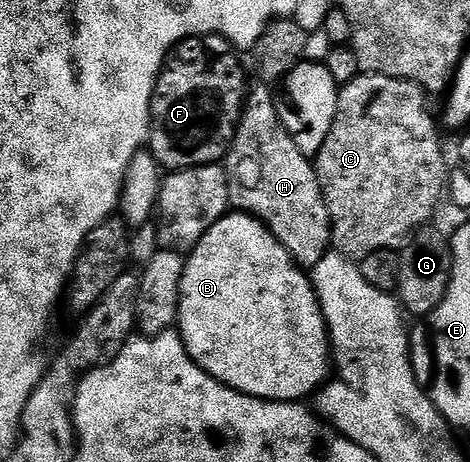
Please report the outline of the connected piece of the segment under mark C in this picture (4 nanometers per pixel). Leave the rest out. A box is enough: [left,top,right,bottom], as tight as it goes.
[315,73,447,259]

